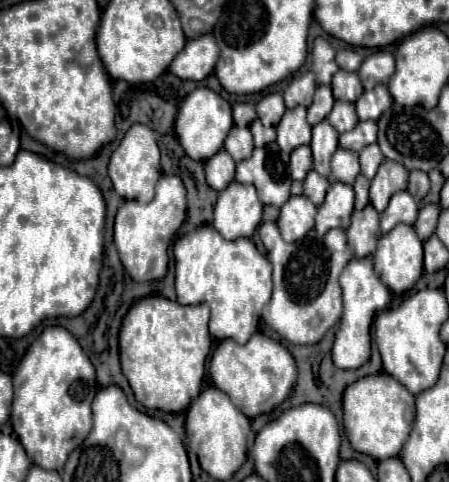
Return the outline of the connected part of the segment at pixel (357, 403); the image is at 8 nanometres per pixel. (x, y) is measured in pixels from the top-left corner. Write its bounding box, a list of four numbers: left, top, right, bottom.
[344,373,414,461]

